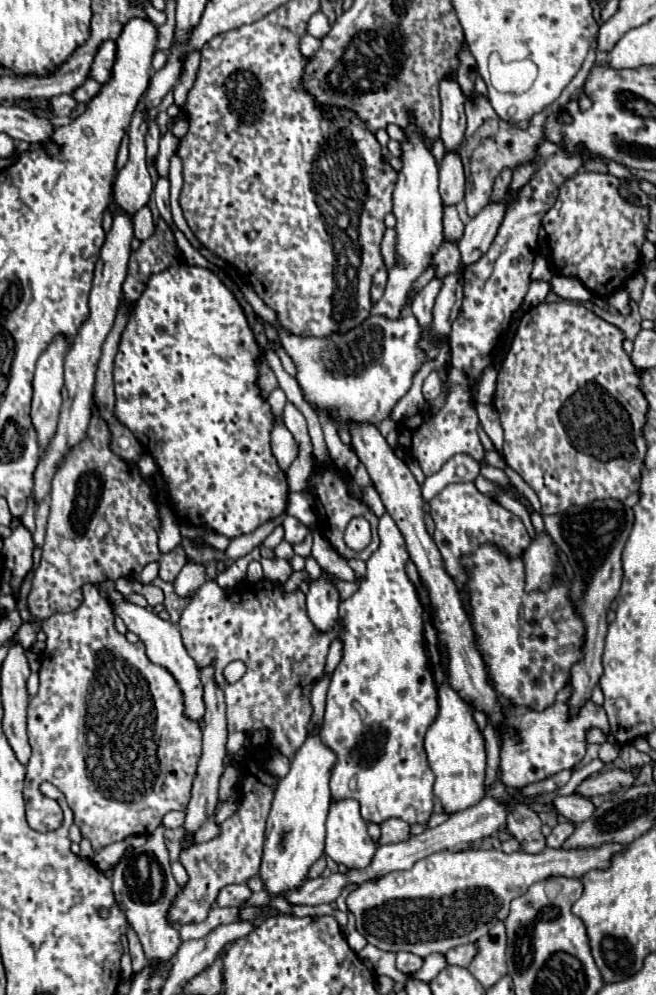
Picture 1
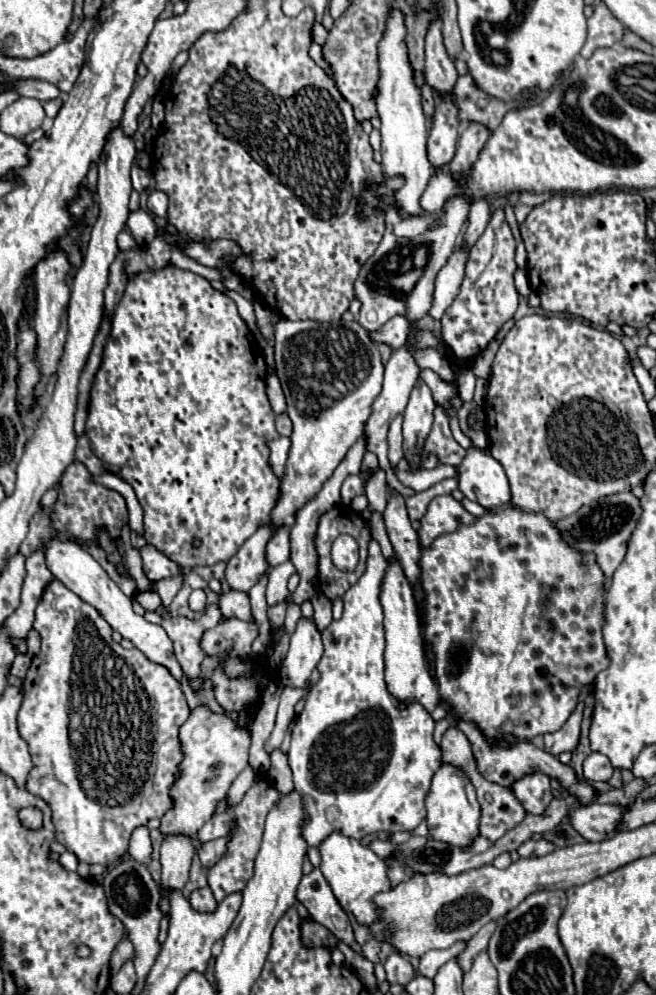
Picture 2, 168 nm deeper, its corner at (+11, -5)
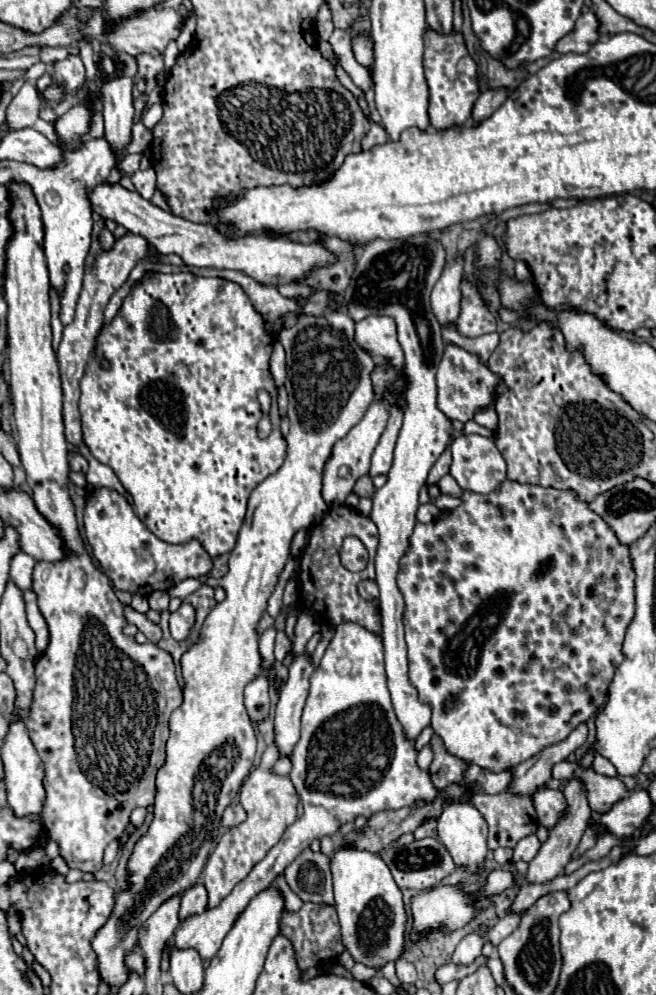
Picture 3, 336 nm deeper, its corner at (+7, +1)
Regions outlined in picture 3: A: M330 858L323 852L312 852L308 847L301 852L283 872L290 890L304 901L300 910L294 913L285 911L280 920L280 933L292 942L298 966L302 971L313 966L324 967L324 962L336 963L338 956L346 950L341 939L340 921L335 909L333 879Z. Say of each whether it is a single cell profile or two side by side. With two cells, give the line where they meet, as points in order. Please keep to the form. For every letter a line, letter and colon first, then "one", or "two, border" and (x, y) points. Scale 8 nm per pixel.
A: two, border (304, 902), (325, 903), (334, 907)

